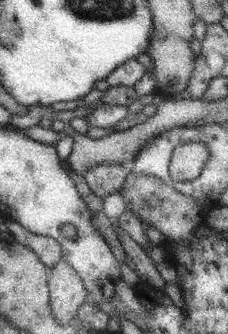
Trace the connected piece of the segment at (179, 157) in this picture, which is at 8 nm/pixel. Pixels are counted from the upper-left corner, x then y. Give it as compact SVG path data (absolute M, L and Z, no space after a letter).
M198 141L182 143L172 149L168 173L174 181L196 179L207 163L209 152L204 143Z

